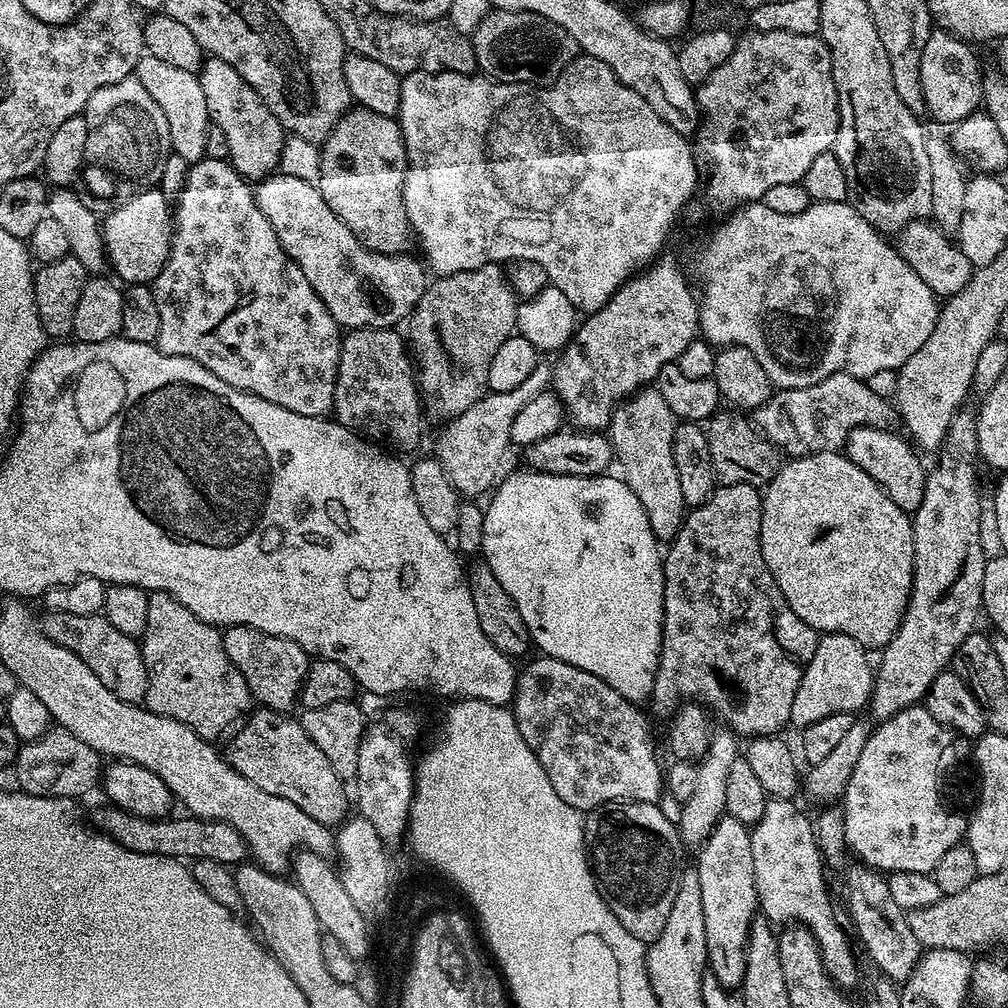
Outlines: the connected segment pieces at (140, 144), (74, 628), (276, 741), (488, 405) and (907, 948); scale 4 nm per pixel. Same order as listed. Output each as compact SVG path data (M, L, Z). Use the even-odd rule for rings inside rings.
M129 78L94 90L82 115L88 131L84 158L89 165L104 168L121 181L129 180L140 190L159 185L162 166L172 152L170 126L166 126L162 106L150 98L142 82Z
M45 611L42 616L42 627L51 640L58 642L58 646L66 646L94 674L98 674L102 686L114 694L114 698L122 698L122 702L143 705L146 698L148 675L144 661L144 649L138 643L137 637L118 634L115 626L106 622L103 614L83 616L82 614L62 614L61 612Z
M266 707L256 711L231 733L228 752L226 748L228 764L234 766L238 774L250 778L254 786L266 790L266 794L278 794L278 798L294 802L294 806L298 806L302 814L310 814L314 822L322 822L331 829L343 824L350 816L350 796L344 793L345 781L334 774L326 754L310 742L310 734L306 734L295 715L271 712Z
M537 363L534 374L530 374L526 382L514 386L514 390L489 391L488 395L474 402L470 410L452 417L443 425L444 433L436 440L434 456L446 470L450 482L461 497L480 498L476 496L482 495L484 491L487 493L501 479L500 463L512 444L510 426L514 426L514 414L518 414L518 410L522 410L522 406L526 406L530 398L551 385L552 369L551 363Z
M852 862L849 863L843 876L844 884L848 887L848 916L852 919L853 924L851 927L854 929L855 937L857 934L861 944L868 951L869 958L876 963L873 964L875 971L881 972L883 976L887 976L893 982L905 981L920 960L922 949L918 938L914 938L914 930L910 930L908 913L902 906L898 906L898 902L894 902L894 898L890 894L890 886L885 873L877 872L863 863Z

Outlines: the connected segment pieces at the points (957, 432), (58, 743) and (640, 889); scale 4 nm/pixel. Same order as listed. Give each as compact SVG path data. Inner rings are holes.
M961 406L954 414L939 456L940 465L927 473L922 506L918 506L912 516L914 570L908 609L892 640L879 653L880 665L877 663L874 668L872 697L868 700L867 711L872 712L871 719L876 722L889 720L902 710L917 707L930 690L934 678L938 678L938 674L951 665L958 646L962 646L964 639L977 627L976 619L982 616L982 574L986 553L980 541L980 492L976 489L976 412L973 409Z
M59 726L49 727L37 740L19 745L14 761L19 791L35 796L71 796L81 798L88 792L88 784L101 779L102 757L82 738L74 738L70 730Z
M617 802L591 809L584 816L584 851L588 853L596 889L614 918L618 918L618 922L622 922L622 926L626 926L626 930L645 946L659 938L662 930L666 930L666 918L674 906L674 894L678 894L678 878L682 871L680 859L686 853L679 827L662 814L659 803Z

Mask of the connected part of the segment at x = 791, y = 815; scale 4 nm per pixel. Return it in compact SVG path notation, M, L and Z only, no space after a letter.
M769 799L762 818L751 825L750 854L754 854L754 890L759 911L773 922L795 922L814 934L820 947L822 962L830 978L842 990L857 987L856 956L848 941L850 932L840 925L832 896L828 893L828 880L824 877L826 865L816 845L813 821L792 800Z

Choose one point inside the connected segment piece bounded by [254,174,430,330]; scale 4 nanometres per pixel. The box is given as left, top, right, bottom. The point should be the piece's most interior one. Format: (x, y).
(362, 289)

